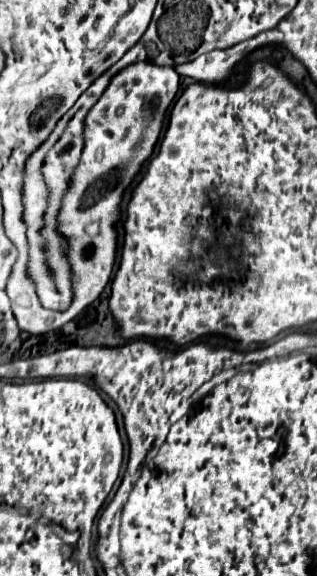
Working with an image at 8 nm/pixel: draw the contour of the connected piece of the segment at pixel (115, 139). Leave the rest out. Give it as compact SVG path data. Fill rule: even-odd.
M152 63L128 65L112 79L112 85L108 85L86 117L84 153L64 195L58 217L74 273L74 301L70 309L78 309L76 315L98 299L110 281L116 261L116 225L122 217L122 195L142 171L160 139L166 111L178 91L178 79L180 77L172 67L158 67ZM106 175L110 175L110 179L102 179Z

